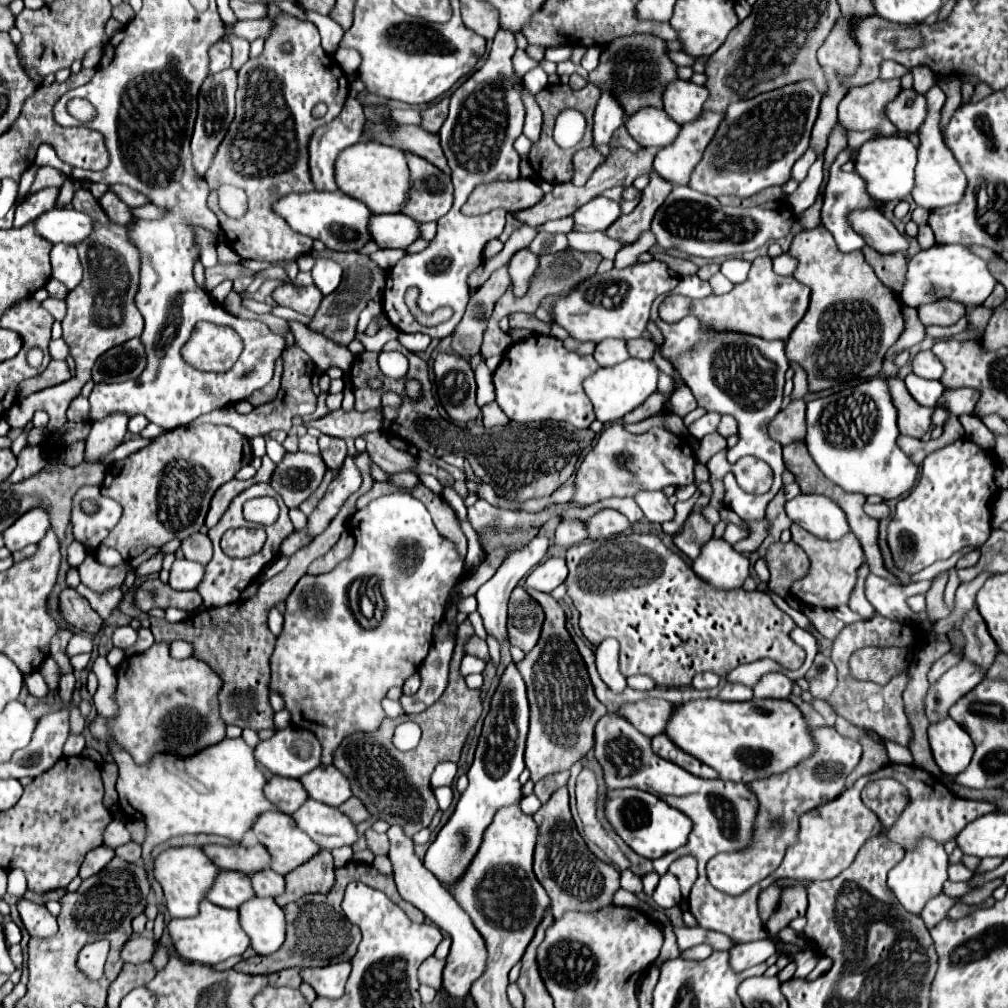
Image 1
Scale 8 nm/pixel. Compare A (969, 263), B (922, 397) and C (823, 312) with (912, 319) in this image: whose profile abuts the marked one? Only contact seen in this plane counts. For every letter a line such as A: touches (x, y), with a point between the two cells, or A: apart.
A: touches (908, 305)
B: apart
C: touches (902, 330)

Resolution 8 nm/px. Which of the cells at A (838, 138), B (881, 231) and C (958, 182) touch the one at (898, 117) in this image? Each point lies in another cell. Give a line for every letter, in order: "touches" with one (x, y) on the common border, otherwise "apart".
A: apart
B: apart
C: touches (926, 113)

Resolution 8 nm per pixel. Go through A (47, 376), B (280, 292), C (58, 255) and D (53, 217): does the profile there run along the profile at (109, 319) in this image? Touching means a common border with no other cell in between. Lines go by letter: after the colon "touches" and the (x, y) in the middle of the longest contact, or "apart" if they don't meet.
A: touches (46, 387)
B: apart
C: touches (80, 265)
D: touches (91, 218)

